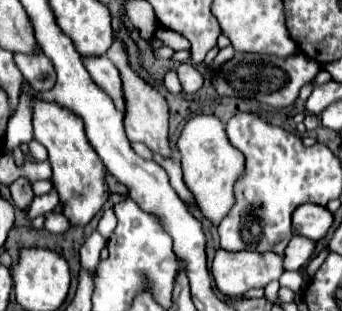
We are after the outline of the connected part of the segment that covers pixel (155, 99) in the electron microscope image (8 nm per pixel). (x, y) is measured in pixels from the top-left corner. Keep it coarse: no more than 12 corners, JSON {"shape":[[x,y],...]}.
{"shape":[[114,40],[106,56],[122,74],[126,134],[168,158],[168,104],[128,66]]}

